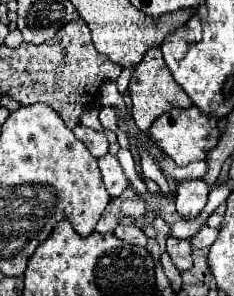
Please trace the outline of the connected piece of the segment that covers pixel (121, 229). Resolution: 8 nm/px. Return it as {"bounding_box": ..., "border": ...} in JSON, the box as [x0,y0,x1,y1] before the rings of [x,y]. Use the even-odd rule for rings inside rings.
{"bounding_box":[114,224,148,246],"border":[[[118,224],[116,230],[114,230],[114,236],[122,238],[122,240],[128,240],[132,244],[138,244],[138,246],[148,244],[148,238],[144,236],[144,232],[136,224]]]}

